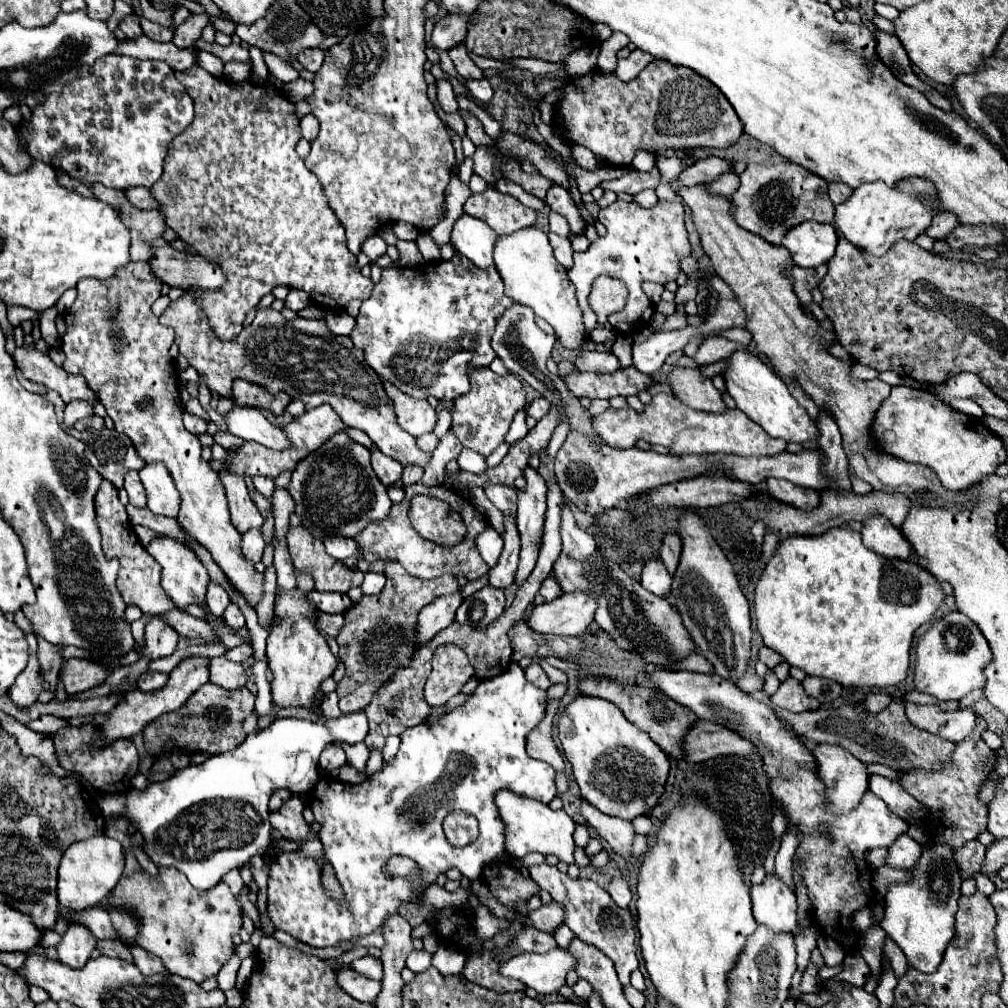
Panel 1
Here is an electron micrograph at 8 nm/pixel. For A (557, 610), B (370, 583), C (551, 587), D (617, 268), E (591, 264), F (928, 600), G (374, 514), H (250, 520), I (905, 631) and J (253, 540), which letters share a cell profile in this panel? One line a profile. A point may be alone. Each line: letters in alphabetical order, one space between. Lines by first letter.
A
B
C
D E
F I
G
H
J

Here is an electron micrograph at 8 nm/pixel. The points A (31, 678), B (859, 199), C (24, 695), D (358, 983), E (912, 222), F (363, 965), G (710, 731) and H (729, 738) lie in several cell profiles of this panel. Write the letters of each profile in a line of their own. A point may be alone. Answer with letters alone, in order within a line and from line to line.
A C
B E
D
F
G H

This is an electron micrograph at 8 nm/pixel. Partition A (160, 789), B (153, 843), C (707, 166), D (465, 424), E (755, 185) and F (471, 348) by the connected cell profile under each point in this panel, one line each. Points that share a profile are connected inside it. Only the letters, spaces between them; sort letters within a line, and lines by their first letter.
A B
C
D
E
F

